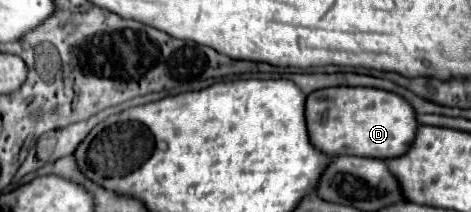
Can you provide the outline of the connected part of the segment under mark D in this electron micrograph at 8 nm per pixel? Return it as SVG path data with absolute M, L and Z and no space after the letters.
M323 88L307 96L307 128L311 142L325 154L397 158L409 152L417 136L417 112L395 92L379 88Z

